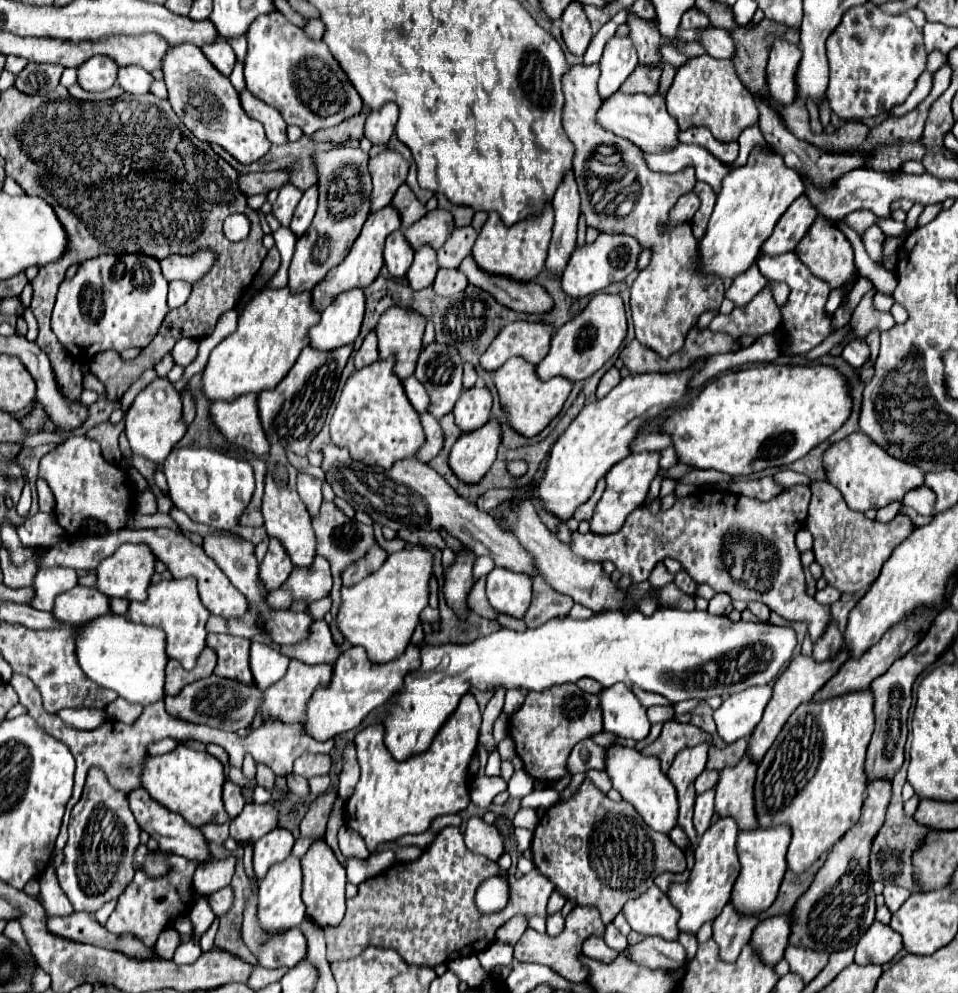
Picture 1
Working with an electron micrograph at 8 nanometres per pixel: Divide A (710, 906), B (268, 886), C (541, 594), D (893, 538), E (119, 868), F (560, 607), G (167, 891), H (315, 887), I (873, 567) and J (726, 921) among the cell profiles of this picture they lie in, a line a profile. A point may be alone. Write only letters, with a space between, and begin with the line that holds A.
A
B
C F
D I
E
G
H
J

